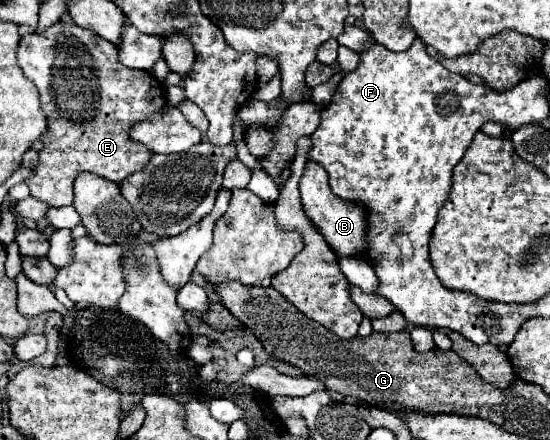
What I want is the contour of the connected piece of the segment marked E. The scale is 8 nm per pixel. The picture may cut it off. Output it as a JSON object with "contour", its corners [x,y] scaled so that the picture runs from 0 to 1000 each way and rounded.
{"contour":[[[111,43],[104,48],[100,57],[93,57],[89,66],[82,70],[60,70],[53,80],[42,80],[38,93],[35,93],[35,111],[31,111],[31,143],[35,152],[42,157],[42,166],[67,193],[71,202],[71,216],[75,216],[75,243],[85,261],[85,298],[78,302],[75,320],[78,320],[78,339],[71,343],[71,366],[67,375],[60,380],[60,398],[45,411],[56,430],[56,448],[93,466],[93,470],[111,470],[111,466],[129,466],[133,461],[133,407],[151,393],[151,389],[162,389],[162,393],[173,393],[195,411],[205,411],[205,416],[220,416],[220,407],[235,402],[238,393],[245,389],[256,389],[264,380],[264,370],[271,370],[275,361],[275,343],[264,343],[264,334],[256,334],[253,325],[242,325],[235,316],[235,293],[249,280],[249,275],[260,275],[267,270],[267,261],[275,261],[278,252],[296,252],[304,225],[300,225],[300,207],[296,207],[296,193],[271,166],[271,161],[249,161],[249,157],[235,157],[235,152],[220,152],[220,143],[213,143],[213,107],[191,89],[184,89],[180,80],[158,70],[158,66],[147,66],[144,57],[136,57],[129,43]]]}

